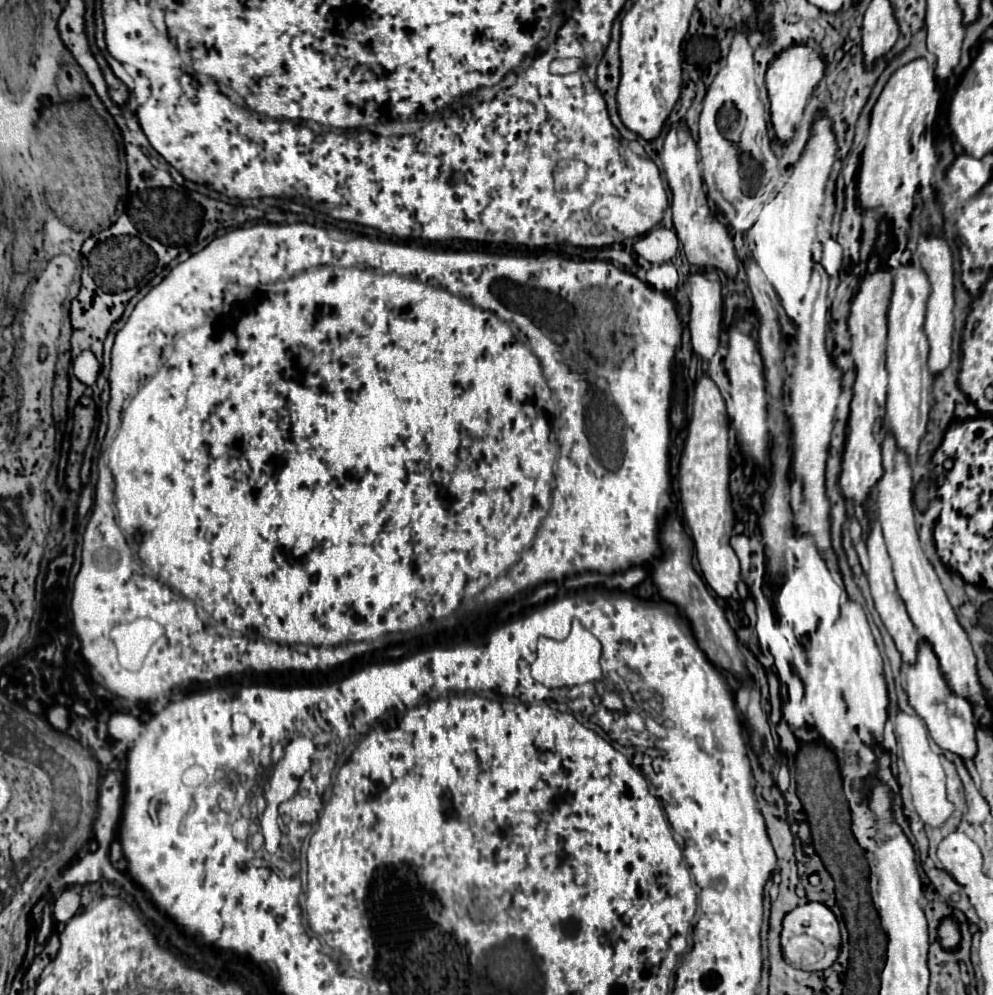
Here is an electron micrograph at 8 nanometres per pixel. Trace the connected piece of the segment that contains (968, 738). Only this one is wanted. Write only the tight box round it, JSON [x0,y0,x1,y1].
[907,643,977,763]

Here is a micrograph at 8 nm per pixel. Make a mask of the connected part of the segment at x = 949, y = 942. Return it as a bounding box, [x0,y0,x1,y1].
[939,919,961,949]

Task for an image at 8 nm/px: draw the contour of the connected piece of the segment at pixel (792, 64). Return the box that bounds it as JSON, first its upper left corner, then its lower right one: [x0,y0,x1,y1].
[767,45,823,143]

